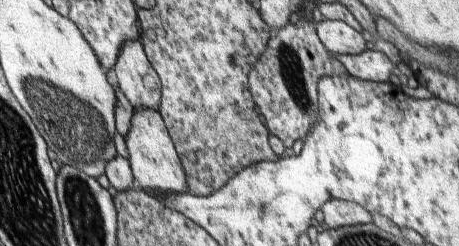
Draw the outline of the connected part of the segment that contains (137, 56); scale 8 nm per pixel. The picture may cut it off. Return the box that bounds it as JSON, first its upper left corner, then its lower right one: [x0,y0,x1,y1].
[113,39,162,110]

